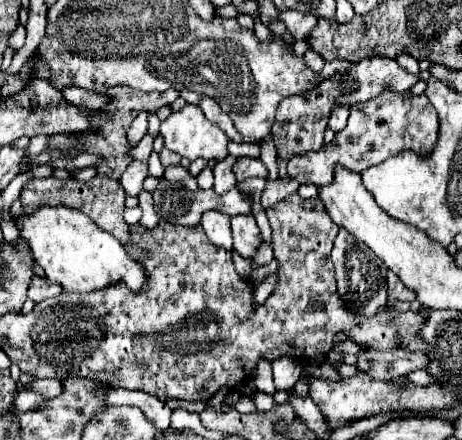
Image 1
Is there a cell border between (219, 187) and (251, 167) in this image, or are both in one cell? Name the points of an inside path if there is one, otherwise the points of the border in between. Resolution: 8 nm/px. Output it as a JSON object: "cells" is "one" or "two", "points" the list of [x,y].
{"cells":"two","points":[[237,159],[233,167],[233,171],[236,175],[237,181]]}

